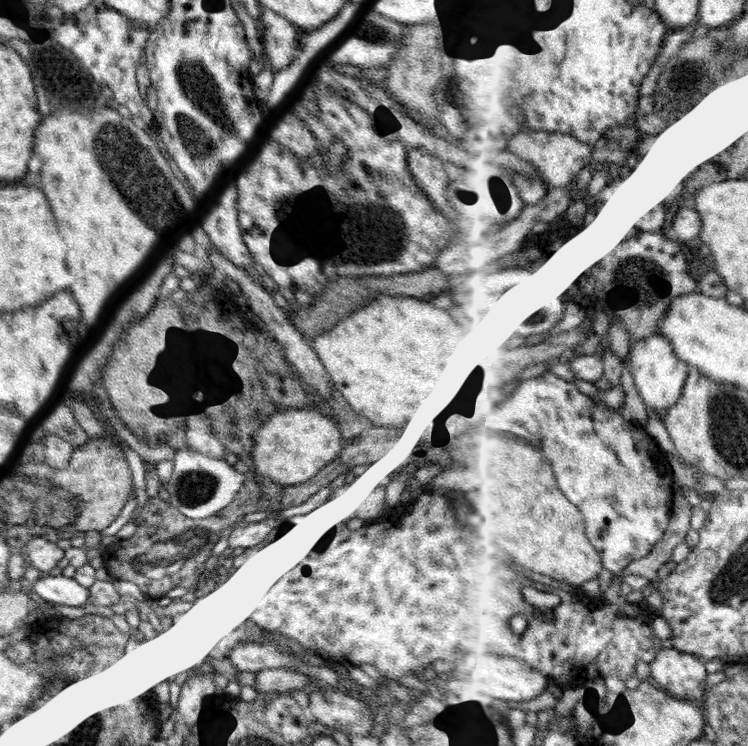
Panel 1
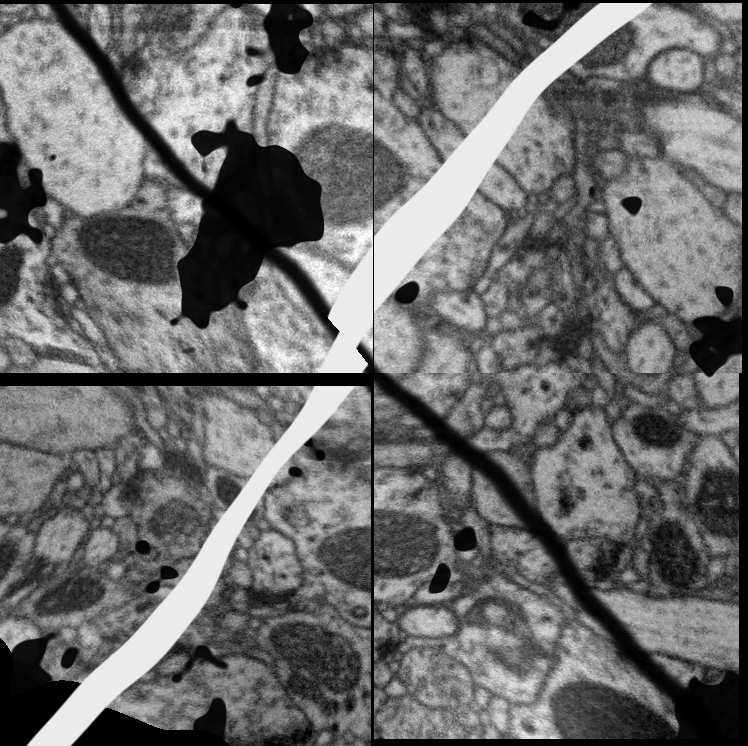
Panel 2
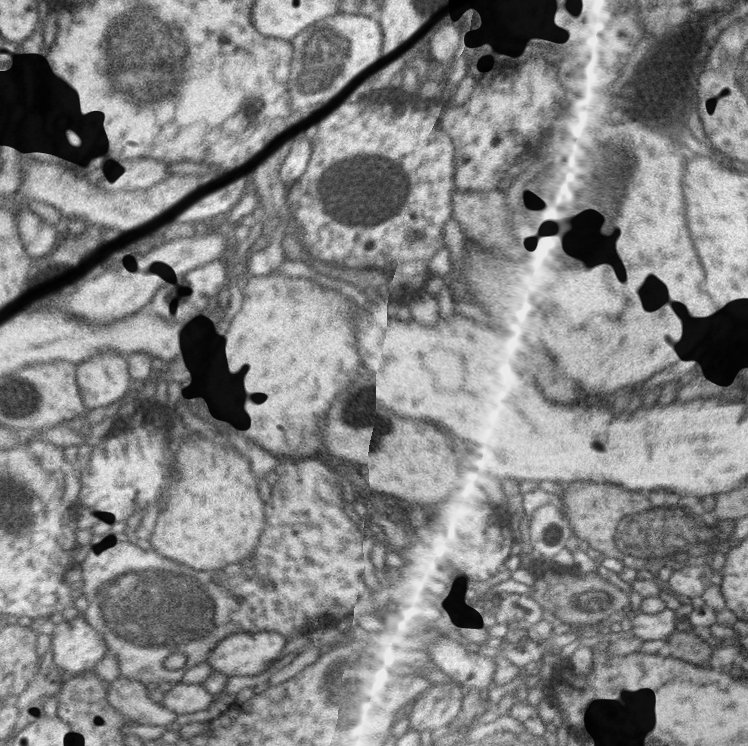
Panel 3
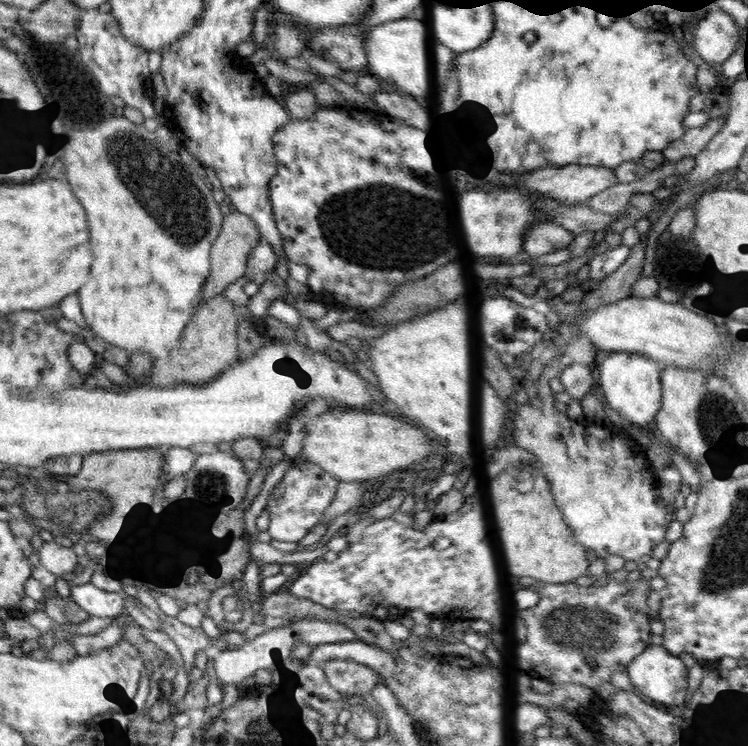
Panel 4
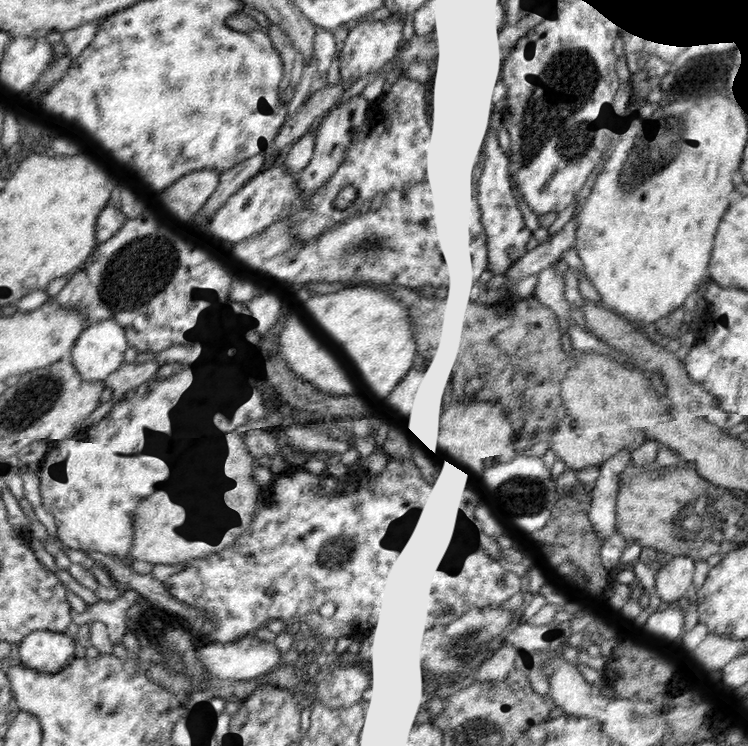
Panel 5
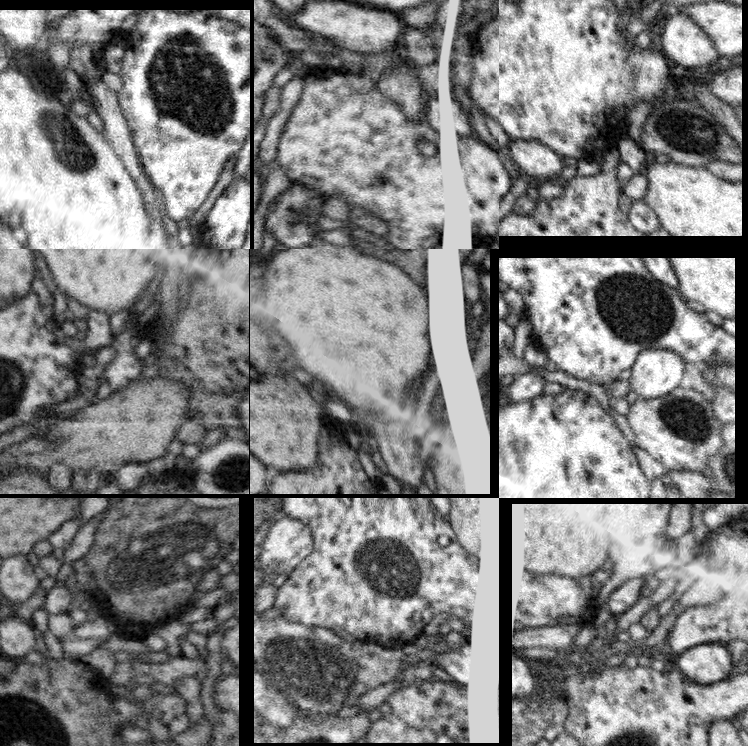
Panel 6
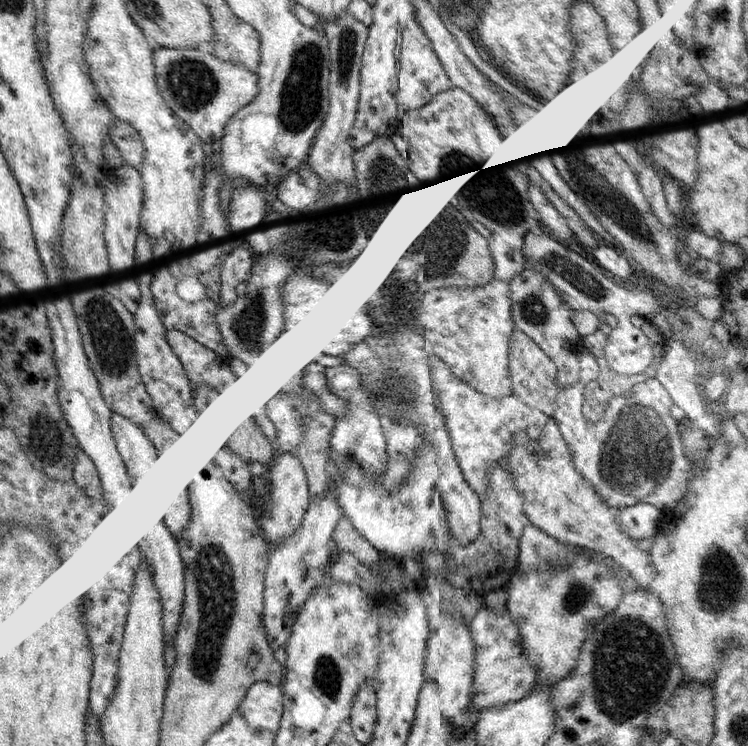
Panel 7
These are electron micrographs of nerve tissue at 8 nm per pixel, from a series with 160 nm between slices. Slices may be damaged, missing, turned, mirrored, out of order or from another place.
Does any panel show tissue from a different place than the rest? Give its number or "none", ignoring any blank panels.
7

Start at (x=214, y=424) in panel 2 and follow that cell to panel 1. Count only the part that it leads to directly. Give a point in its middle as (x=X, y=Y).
(x=296, y=447)

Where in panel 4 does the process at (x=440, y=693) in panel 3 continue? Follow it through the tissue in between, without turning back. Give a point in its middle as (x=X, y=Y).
(x=351, y=678)

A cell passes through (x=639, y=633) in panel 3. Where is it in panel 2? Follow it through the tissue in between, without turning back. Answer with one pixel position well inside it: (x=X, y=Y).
(x=12, y=639)

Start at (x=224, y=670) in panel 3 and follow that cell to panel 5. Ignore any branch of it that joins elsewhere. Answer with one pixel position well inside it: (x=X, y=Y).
(x=247, y=658)

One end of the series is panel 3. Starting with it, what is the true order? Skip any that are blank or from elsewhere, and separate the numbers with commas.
3, 4, 1, 5, 6, 2

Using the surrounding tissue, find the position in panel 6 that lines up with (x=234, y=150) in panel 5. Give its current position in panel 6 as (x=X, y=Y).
(x=514, y=122)

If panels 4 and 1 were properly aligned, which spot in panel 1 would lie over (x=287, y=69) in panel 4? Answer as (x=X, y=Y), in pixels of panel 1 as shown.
(x=277, y=89)

